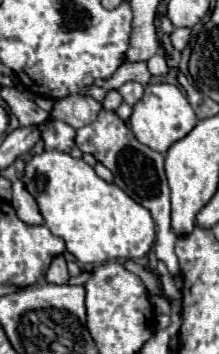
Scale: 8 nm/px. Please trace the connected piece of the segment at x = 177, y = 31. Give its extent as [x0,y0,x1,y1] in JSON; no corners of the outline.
[170,28,190,50]

